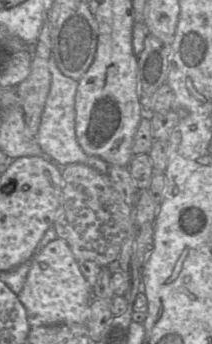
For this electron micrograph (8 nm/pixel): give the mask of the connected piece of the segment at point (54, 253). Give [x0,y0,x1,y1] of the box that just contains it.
[18,238,95,328]

